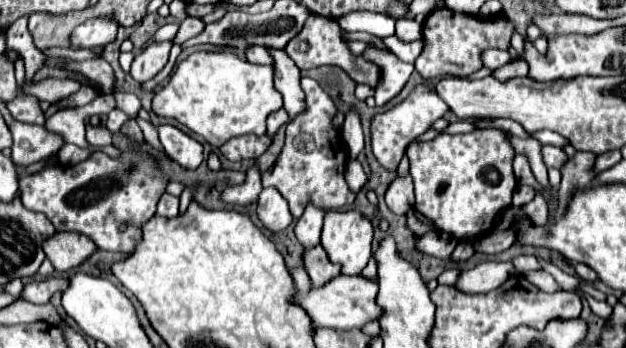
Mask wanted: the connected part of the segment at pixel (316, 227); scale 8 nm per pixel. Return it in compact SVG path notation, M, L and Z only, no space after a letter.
M308 204L302 218L296 220L296 238L300 240L300 244L306 246L316 246L320 244L320 230L322 230L322 220L324 220L326 210L316 208L314 204Z

